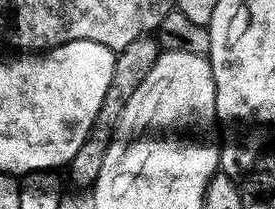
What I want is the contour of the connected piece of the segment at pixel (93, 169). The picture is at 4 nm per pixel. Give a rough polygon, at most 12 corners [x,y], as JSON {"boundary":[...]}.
{"boundary":[[147,34],[115,55],[112,83],[84,146],[68,165],[86,190],[96,182],[114,131],[159,51]]}

